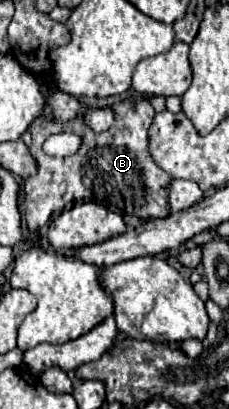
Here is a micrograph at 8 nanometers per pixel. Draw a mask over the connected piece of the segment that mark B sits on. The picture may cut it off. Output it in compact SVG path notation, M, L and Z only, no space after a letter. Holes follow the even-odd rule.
M120 100L112 106L108 106L116 120L108 132L94 134L86 118L78 114L76 118L68 122L58 122L48 116L38 116L32 126L30 134L34 138L34 144L30 148L34 160L38 162L38 172L30 178L24 178L24 216L26 226L30 232L40 230L48 224L50 216L56 210L62 210L64 196L70 196L70 200L76 200L74 188L80 186L78 178L98 178L98 196L80 196L80 200L92 200L96 204L124 204L124 212L130 214L130 200L132 200L132 212L134 216L142 220L150 218L166 218L168 216L168 184L174 180L164 172L150 156L148 152L148 128L154 120L154 108L150 100ZM58 132L76 132L82 136L82 146L74 156L68 158L54 158L46 156L42 150L42 142Z

